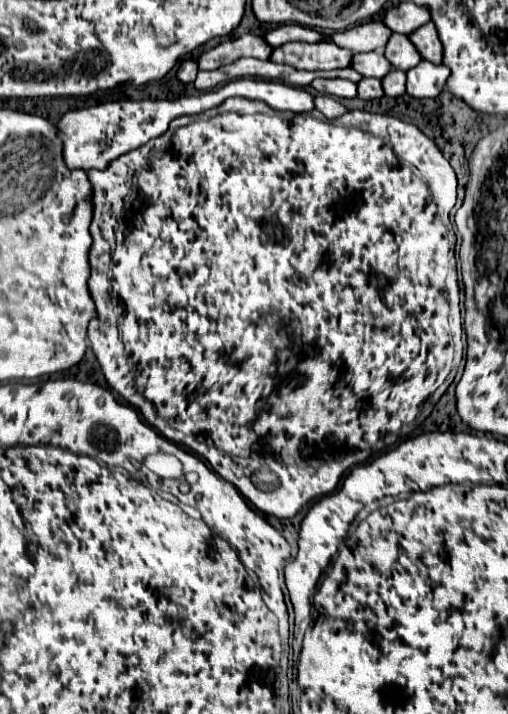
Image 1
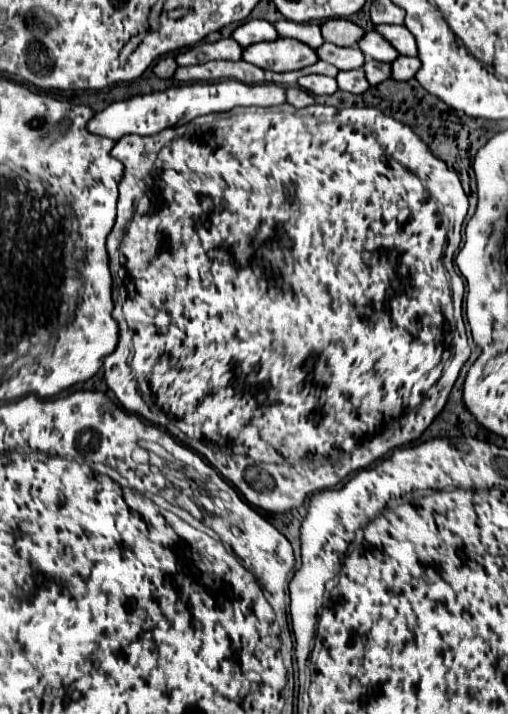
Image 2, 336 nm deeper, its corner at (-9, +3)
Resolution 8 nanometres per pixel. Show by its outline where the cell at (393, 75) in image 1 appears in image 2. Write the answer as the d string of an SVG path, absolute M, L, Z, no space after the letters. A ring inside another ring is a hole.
M368 60L368 62L364 64L364 72L366 72L366 78L368 78L368 82L370 82L372 86L376 86L376 84L388 80L388 78L392 78L392 74L390 74L390 64L378 62L378 60Z

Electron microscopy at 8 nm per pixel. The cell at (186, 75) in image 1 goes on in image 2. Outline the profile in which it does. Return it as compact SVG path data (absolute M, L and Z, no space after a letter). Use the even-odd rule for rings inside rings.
M168 56L168 58L162 58L162 60L154 66L154 74L160 76L160 78L172 78L174 72L176 72L176 68L178 68L176 60L174 60L172 56Z

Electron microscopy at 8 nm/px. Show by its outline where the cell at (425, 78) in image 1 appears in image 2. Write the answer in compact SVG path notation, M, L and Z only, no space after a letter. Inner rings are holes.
M398 56L392 62L392 78L400 80L400 82L408 82L414 78L414 74L422 68L422 64L418 62L418 58L410 58L410 56Z

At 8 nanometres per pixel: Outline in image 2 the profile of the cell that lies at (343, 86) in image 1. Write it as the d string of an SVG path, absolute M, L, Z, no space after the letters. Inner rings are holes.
M318 74L302 76L302 78L298 80L298 86L302 86L304 90L308 90L310 94L334 94L334 92L338 90L336 78L318 76Z

